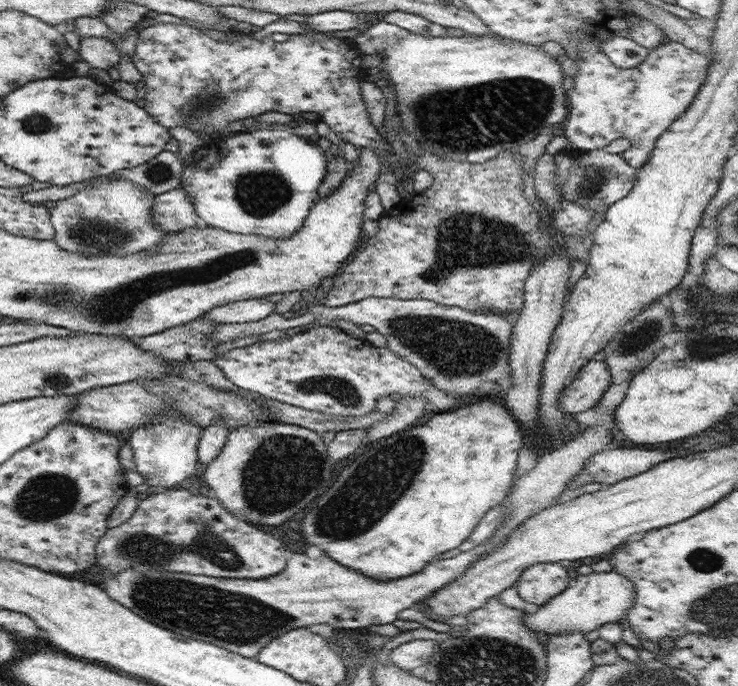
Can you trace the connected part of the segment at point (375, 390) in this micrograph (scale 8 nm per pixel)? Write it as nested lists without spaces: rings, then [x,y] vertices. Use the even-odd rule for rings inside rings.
[[[314,324],[312,329],[308,329],[304,332],[300,329],[299,333],[296,331],[295,334],[292,333],[292,335],[285,335],[284,337],[280,337],[280,339],[266,340],[262,342],[258,341],[250,346],[236,347],[226,353],[216,355],[213,358],[213,361],[214,364],[216,364],[216,366],[218,366],[218,368],[226,374],[226,378],[230,380],[230,382],[234,382],[234,384],[238,385],[240,388],[244,388],[244,390],[253,391],[261,396],[274,398],[274,400],[280,400],[280,402],[286,402],[302,408],[310,409],[312,412],[324,412],[328,416],[365,416],[377,408],[378,399],[382,396],[412,395],[412,397],[418,397],[422,395],[422,397],[426,399],[428,408],[434,408],[437,412],[446,412],[448,408],[452,410],[452,406],[464,406],[464,404],[456,404],[456,400],[460,400],[460,398],[457,398],[454,395],[449,395],[446,391],[442,391],[442,389],[438,389],[438,387],[434,386],[430,380],[427,380],[424,376],[422,376],[422,373],[418,370],[418,368],[416,368],[416,366],[410,364],[410,362],[406,359],[396,356],[396,354],[394,354],[394,352],[392,352],[388,347],[375,347],[367,338],[352,338],[352,336],[348,335],[345,331],[342,331],[342,329],[338,327]]]

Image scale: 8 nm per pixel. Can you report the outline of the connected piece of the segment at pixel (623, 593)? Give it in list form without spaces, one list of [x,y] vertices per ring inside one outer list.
[[[618,571],[579,575],[576,584],[566,587],[559,595],[538,605],[538,611],[524,613],[522,622],[534,634],[546,634],[547,637],[566,632],[587,632],[596,630],[607,622],[620,622],[627,618],[628,609],[636,599],[636,590],[632,580],[618,574]]]

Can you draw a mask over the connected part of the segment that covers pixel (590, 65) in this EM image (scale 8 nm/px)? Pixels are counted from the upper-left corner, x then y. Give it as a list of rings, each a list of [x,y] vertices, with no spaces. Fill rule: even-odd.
[[[586,34],[584,38],[578,37],[580,40],[576,40],[578,47],[576,64],[580,70],[574,77],[574,87],[566,92],[567,98],[570,98],[570,111],[560,126],[560,132],[568,139],[569,144],[580,151],[604,149],[613,140],[627,138],[630,140],[630,147],[622,155],[630,166],[639,170],[650,158],[658,137],[688,110],[692,100],[696,98],[698,90],[705,84],[712,58],[679,42],[665,39],[665,42],[650,51],[637,67],[618,68],[610,62],[603,51],[598,50],[594,42],[589,42],[590,38]]]

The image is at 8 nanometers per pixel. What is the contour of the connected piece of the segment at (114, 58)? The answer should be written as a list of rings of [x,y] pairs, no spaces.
[[[80,37],[79,54],[92,68],[104,71],[116,67],[120,55],[112,41],[102,37]]]

